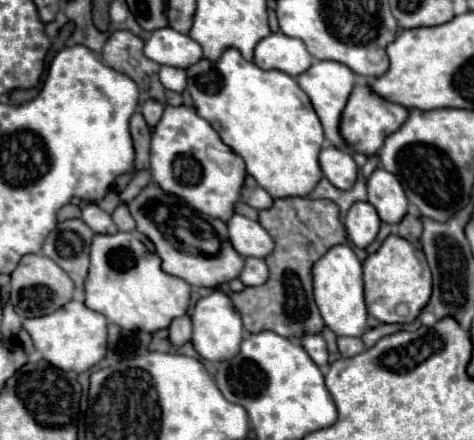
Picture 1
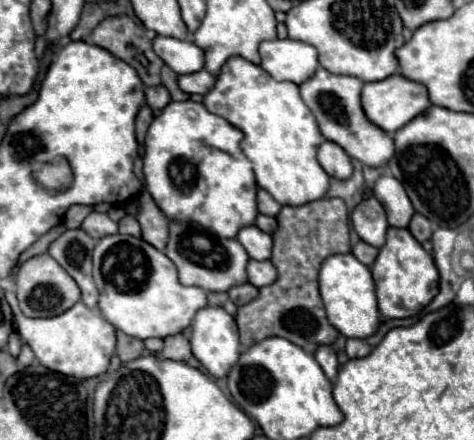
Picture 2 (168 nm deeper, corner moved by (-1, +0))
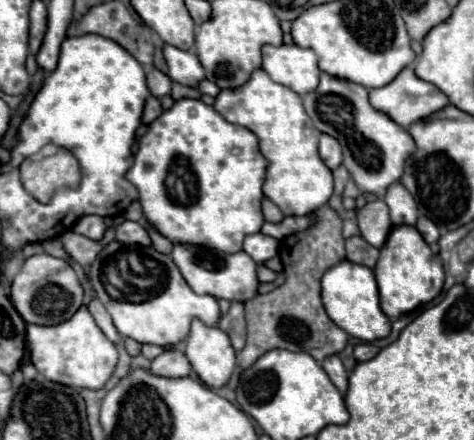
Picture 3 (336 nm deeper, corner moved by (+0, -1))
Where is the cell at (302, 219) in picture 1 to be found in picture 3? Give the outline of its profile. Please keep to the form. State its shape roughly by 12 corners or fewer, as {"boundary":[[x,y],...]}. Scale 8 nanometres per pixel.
{"boundary":[[342,219],[282,241],[286,281],[244,303],[240,369],[270,349],[340,353],[348,335],[320,301],[346,259]]}

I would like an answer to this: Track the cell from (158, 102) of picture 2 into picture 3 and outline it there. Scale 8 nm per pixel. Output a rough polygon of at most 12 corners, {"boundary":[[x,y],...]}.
{"boundary":[[146,67],[146,79],[152,95],[162,97],[170,93],[170,77]]}

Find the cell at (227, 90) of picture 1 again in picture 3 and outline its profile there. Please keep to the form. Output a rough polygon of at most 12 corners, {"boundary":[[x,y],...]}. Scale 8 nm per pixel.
{"boundary":[[258,69],[214,109],[258,135],[284,215],[328,203],[332,171],[302,99]]}

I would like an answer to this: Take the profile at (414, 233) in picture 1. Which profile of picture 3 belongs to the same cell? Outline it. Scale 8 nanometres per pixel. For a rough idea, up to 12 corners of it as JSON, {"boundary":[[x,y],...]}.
{"boundary":[[418,219],[416,229],[428,245],[440,239],[436,223]]}

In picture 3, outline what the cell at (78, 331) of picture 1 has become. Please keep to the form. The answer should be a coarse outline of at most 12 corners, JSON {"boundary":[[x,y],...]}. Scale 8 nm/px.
{"boundary":[[86,307],[26,327],[32,365],[50,381],[102,389],[118,351]]}

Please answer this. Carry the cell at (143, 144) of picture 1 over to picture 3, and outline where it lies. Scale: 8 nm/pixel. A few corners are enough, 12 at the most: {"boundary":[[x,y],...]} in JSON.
{"boundary":[[150,95],[142,121],[148,125],[162,113],[160,99]]}

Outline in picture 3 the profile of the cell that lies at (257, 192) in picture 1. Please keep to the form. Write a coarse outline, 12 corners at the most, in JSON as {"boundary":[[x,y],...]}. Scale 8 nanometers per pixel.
{"boundary":[[270,199],[262,201],[264,219],[280,223],[282,211]]}

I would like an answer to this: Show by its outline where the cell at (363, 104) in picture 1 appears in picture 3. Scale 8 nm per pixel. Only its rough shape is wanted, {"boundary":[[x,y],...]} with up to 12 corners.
{"boundary":[[404,67],[370,103],[410,127],[450,101]]}

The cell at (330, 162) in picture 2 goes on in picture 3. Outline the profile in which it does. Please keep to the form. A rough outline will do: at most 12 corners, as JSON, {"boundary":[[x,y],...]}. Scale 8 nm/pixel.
{"boundary":[[320,135],[320,157],[326,167],[342,163],[340,143],[332,135]]}

